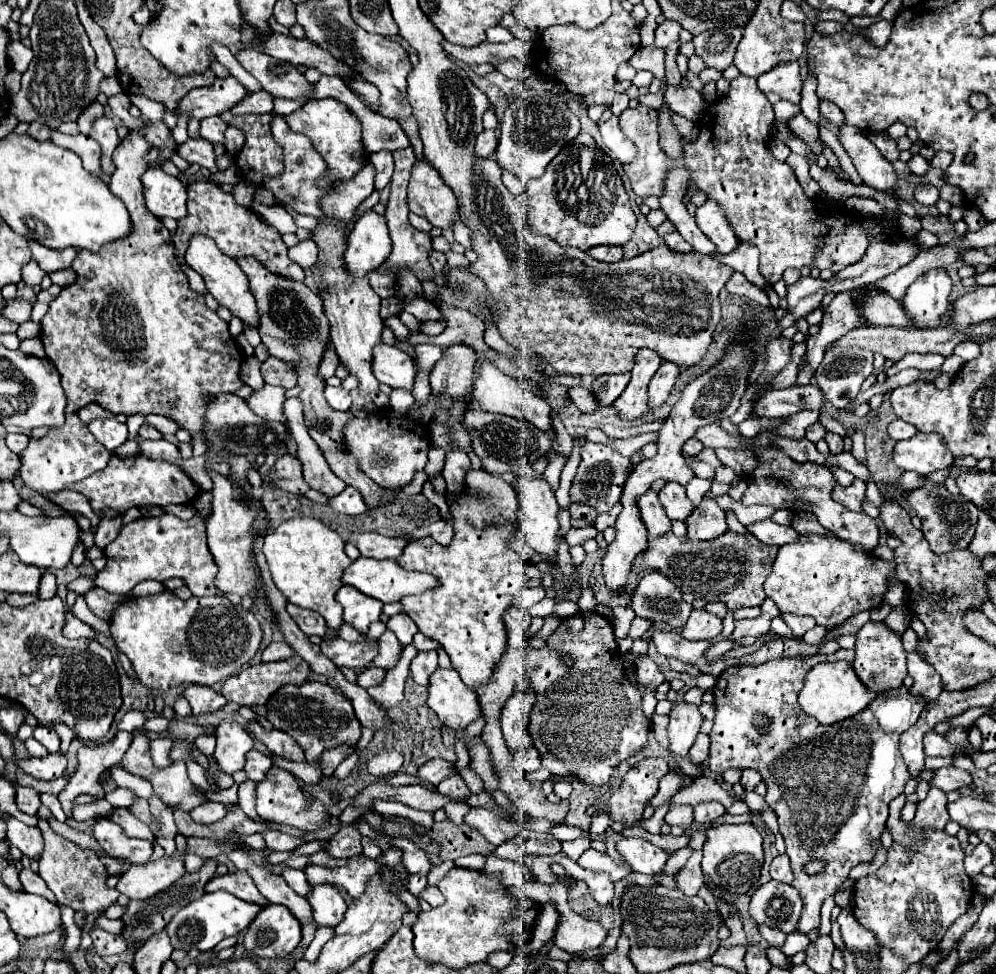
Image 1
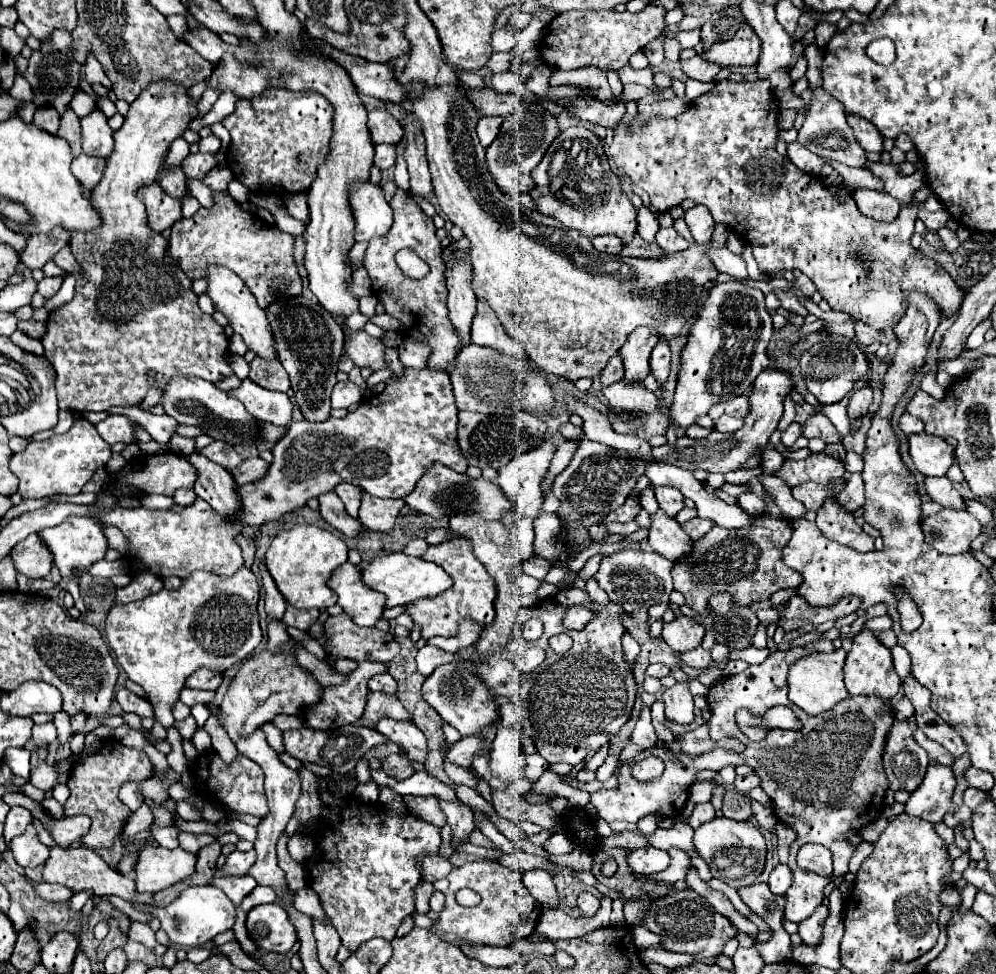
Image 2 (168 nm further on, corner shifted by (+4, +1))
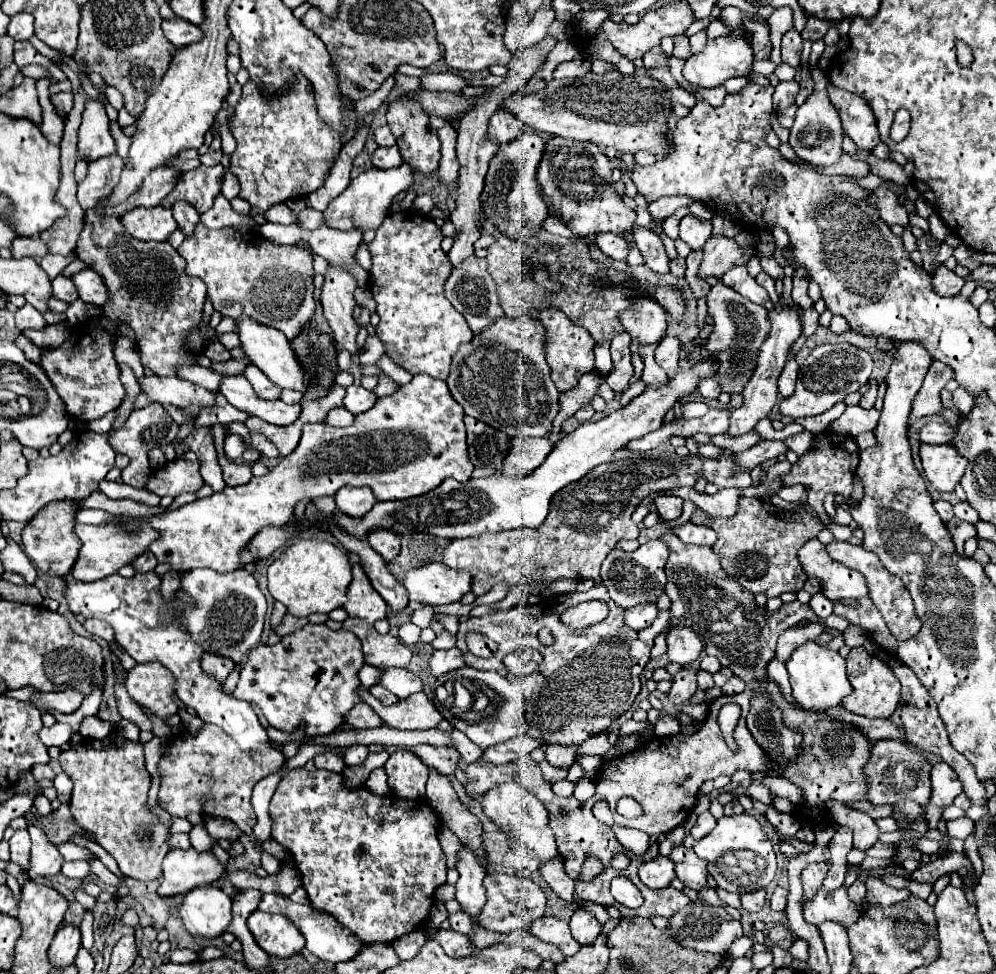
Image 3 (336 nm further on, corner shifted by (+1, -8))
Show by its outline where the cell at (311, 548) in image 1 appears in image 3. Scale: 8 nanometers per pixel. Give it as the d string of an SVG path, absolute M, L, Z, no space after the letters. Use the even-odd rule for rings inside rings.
M296 540L280 558L268 566L268 592L274 600L282 602L296 618L306 618L314 612L330 614L334 608L344 606L346 590L352 582L350 562L346 550L324 540Z

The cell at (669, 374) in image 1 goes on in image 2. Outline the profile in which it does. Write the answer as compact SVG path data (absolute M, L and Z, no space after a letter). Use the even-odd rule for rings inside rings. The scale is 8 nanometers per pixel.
M659 341L657 347L651 353L651 371L655 375L655 381L663 385L669 377L669 367L671 367L671 351L667 341Z

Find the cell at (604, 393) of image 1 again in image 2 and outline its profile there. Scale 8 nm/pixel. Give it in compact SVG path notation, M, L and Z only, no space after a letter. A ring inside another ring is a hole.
M615 355L615 357L611 357L611 361L607 363L607 367L603 369L603 373L601 373L601 383L603 383L603 387L609 387L609 385L613 385L613 383L617 383L617 381L621 381L621 379L623 379L623 361L621 361L619 355Z

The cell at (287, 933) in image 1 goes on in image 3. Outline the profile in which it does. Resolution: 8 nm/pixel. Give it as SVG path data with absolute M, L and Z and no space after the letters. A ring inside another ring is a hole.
M252 912L248 918L248 928L256 940L256 944L270 956L290 958L304 950L304 936L298 932L294 922L286 916Z

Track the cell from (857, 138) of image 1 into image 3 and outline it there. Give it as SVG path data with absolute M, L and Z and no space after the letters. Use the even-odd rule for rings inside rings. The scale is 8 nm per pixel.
M823 39L812 43L809 65L812 66L812 78L816 82L816 88L814 88L814 94L802 106L798 106L796 120L794 120L794 126L790 128L790 140L788 140L788 144L794 148L798 158L808 160L816 166L832 166L834 162L838 162L838 158L842 154L842 134L844 134L838 112L834 110L834 106L830 104L828 94L826 94L826 86L828 86L826 72L822 72L818 68L818 60L825 48L826 44Z

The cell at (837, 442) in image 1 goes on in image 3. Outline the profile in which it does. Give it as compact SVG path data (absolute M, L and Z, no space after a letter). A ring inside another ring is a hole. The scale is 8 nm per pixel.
M800 432L800 434L796 434L796 436L792 436L792 438L786 438L784 440L784 444L792 450L792 452L796 452L798 456L802 456L810 446L812 446L812 442L814 442L814 434L812 432Z

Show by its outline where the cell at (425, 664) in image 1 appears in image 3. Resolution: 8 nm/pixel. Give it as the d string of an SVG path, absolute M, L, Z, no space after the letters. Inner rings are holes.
M454 646L450 650L436 650L434 656L430 658L430 672L438 678L446 672L452 672L452 670L458 670L462 668L466 662L464 662L464 654Z

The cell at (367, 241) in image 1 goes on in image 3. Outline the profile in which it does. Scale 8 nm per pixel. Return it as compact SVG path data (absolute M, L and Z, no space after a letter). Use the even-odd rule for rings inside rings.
M406 162L388 170L370 168L362 172L358 178L354 178L350 186L328 204L328 208L322 212L324 224L334 230L350 230L356 226L362 226L364 230L378 228L386 218L386 208L392 204L392 198L402 190L408 190L412 182L414 182L414 170Z

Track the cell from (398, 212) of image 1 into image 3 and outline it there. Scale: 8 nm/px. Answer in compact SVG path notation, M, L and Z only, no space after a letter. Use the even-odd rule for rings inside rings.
M416 210L390 212L386 220L382 222L382 226L378 226L376 238L370 242L372 270L368 278L368 288L374 294L376 312L380 316L380 324L376 326L376 336L384 342L386 354L412 376L428 374L438 380L448 378L452 356L456 354L462 342L470 342L472 338L472 330L466 318L444 296L444 284L446 284L446 278L450 276L452 264L448 254L440 248L442 238L444 236L440 228L424 214Z

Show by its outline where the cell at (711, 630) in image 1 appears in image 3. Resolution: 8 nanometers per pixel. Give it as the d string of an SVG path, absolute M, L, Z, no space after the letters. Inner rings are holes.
M674 626L666 634L666 644L670 662L676 662L680 666L692 664L702 652L702 642L698 634L688 626Z

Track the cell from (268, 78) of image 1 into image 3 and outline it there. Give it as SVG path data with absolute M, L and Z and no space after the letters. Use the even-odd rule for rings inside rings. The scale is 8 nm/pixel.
M172 18L172 20L164 20L162 22L162 30L166 34L166 38L176 46L188 46L194 42L200 42L202 38L202 30L182 18Z

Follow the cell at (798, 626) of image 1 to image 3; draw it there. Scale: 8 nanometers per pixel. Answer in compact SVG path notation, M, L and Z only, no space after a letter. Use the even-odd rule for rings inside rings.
M818 592L818 594L814 594L812 596L812 600L810 600L810 606L812 606L812 610L816 612L816 616L818 618L826 618L826 616L830 616L832 614L832 602L822 594L822 592Z

